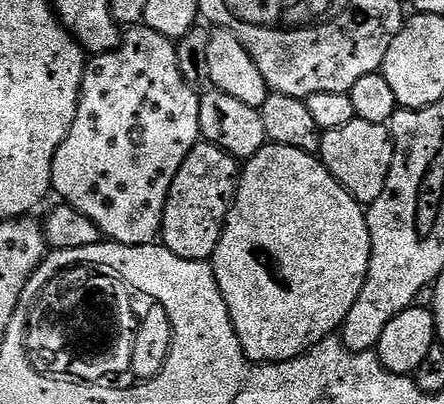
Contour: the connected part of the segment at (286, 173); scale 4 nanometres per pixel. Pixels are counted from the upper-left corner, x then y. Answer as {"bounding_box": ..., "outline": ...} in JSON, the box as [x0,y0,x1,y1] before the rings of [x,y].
{"bounding_box":[212,143,370,365],"outline":[[[270,143],[261,147],[251,159],[245,160],[236,183],[234,201],[230,204],[230,212],[226,214],[226,226],[212,256],[212,266],[222,284],[222,290],[230,304],[234,328],[242,337],[246,349],[247,360],[254,365],[267,363],[283,363],[304,354],[321,341],[329,339],[346,322],[352,305],[356,305],[356,297],[360,297],[360,289],[364,289],[364,281],[370,268],[370,230],[366,220],[363,204],[353,199],[346,188],[326,168],[317,154],[301,151],[283,143]]]}

